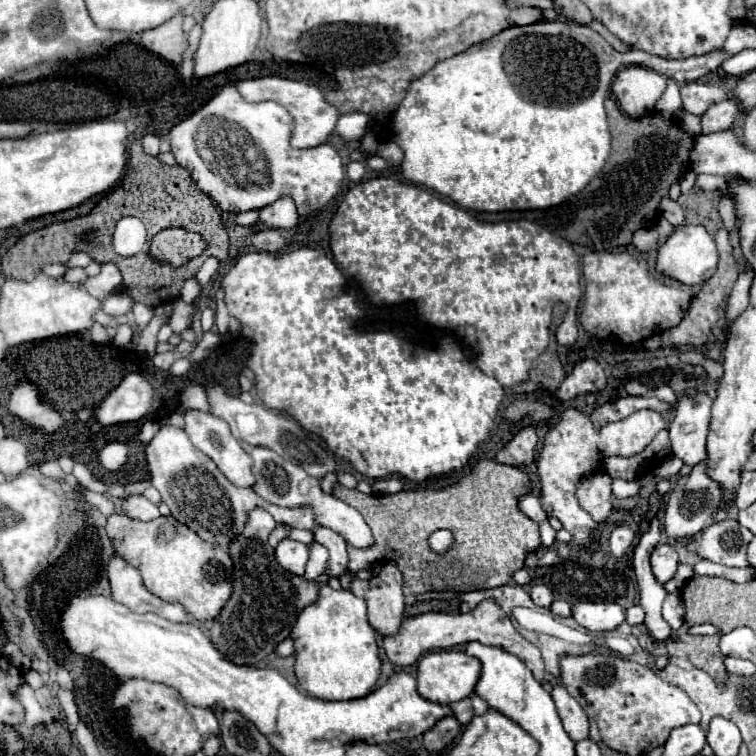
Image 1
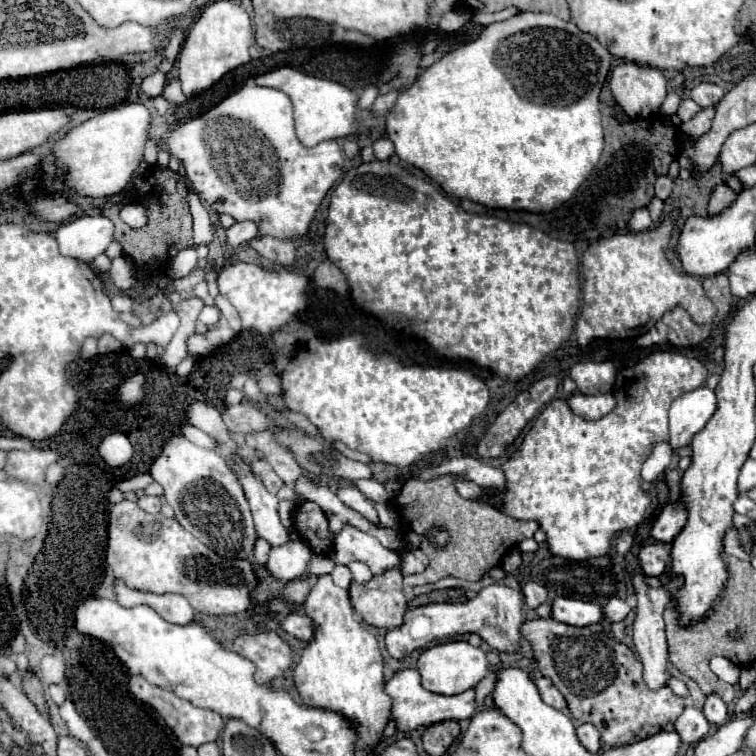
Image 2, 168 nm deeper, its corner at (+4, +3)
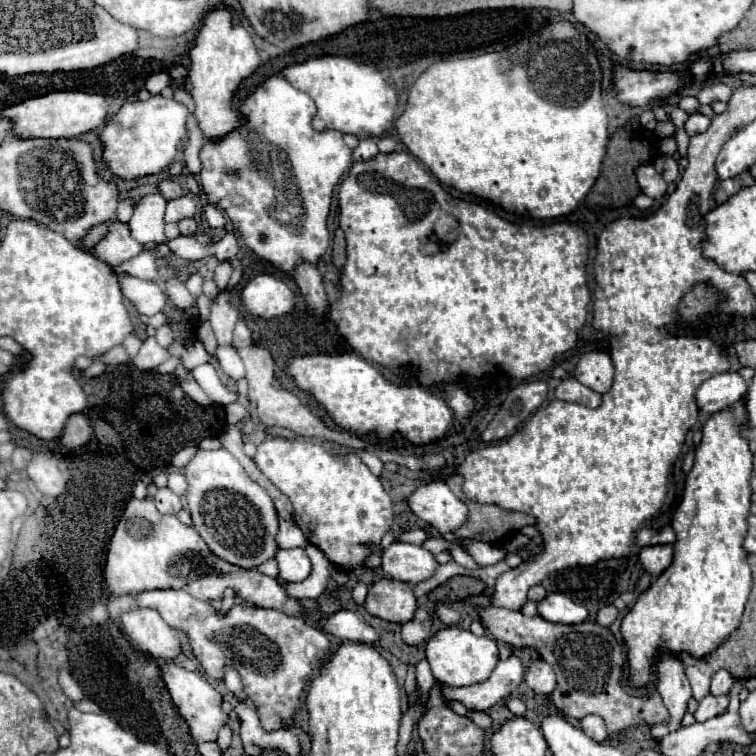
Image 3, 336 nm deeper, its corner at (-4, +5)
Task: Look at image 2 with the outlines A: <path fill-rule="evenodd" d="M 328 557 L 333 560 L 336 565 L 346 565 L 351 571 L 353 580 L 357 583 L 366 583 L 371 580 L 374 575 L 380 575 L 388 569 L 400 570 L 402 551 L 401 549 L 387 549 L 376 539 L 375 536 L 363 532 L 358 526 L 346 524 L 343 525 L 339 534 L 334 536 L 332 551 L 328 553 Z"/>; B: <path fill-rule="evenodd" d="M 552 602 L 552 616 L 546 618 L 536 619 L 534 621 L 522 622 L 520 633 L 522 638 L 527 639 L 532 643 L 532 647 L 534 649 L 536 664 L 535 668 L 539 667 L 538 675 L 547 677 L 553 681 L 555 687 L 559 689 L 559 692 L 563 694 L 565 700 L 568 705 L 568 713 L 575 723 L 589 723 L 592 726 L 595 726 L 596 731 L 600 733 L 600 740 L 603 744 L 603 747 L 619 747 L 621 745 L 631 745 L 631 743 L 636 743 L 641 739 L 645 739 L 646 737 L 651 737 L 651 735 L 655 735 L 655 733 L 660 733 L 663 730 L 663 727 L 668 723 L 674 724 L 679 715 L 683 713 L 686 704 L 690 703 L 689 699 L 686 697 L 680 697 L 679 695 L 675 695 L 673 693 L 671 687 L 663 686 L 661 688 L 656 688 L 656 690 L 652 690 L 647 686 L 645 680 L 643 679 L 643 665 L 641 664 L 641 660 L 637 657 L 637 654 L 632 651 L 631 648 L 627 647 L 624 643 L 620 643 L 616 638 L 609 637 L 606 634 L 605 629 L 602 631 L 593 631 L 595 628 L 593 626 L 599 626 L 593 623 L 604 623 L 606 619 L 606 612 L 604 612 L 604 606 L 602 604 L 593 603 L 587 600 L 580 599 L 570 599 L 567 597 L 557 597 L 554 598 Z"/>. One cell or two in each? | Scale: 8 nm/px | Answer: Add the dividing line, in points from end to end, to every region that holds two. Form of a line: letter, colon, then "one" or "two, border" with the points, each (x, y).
A: two, border (348, 566), (353, 560), (361, 560), (374, 574)
B: two, border (551, 616), (560, 622), (574, 626), (589, 625), (592, 627)

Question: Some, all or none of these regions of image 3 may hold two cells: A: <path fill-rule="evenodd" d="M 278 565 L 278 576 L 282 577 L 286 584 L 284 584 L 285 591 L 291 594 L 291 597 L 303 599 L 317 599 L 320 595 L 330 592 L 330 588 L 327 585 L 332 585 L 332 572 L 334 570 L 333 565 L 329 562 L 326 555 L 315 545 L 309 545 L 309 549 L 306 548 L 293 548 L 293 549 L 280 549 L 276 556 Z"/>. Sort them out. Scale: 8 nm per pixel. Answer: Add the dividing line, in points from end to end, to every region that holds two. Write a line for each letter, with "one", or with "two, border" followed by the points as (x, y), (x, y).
A: two, border (308, 549), (311, 563), (310, 572), (300, 582), (286, 582)

